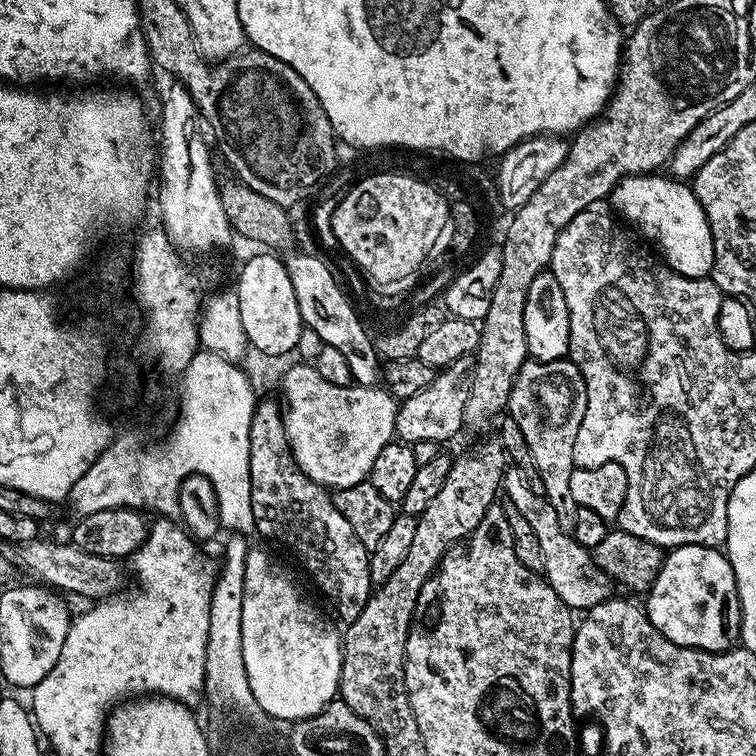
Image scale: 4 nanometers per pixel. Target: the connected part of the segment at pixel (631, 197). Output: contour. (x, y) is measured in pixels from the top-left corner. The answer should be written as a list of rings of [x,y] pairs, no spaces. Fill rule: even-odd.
[[[664,174],[624,176],[614,186],[610,203],[664,251],[665,265],[689,280],[703,280],[711,273],[714,262],[714,242],[706,214],[687,183],[660,175]]]

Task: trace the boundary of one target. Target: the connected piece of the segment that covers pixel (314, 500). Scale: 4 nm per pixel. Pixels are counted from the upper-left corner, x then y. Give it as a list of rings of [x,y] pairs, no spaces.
[[[261,399],[256,405],[253,421],[250,422],[250,490],[252,491],[253,522],[255,531],[264,535],[268,540],[277,540],[285,544],[294,555],[300,556],[306,571],[312,575],[312,580],[336,603],[336,612],[344,619],[351,622],[362,614],[368,597],[374,591],[370,578],[368,565],[369,549],[354,538],[354,530],[350,530],[350,522],[338,514],[334,506],[329,489],[313,480],[300,471],[288,447],[288,437],[284,435],[284,422],[282,408],[279,403],[272,400]]]

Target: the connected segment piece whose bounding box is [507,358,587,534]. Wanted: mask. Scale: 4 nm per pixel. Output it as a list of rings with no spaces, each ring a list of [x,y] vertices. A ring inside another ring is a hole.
[[[568,358],[525,360],[522,370],[518,370],[516,375],[507,406],[510,419],[518,422],[518,430],[522,430],[522,438],[526,438],[528,443],[528,459],[531,467],[536,467],[535,479],[538,484],[540,479],[542,494],[550,506],[554,506],[554,514],[562,530],[569,534],[575,533],[578,519],[574,494],[570,494],[570,474],[575,468],[573,447],[586,406],[583,376],[578,366]]]

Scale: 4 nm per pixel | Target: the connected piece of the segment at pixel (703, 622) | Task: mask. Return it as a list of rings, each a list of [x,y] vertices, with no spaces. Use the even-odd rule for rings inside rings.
[[[684,544],[680,548],[673,548],[664,557],[664,565],[662,570],[656,575],[656,580],[652,583],[651,588],[646,593],[646,611],[648,621],[656,627],[662,635],[670,642],[674,642],[683,648],[700,648],[704,652],[727,652],[740,639],[740,599],[738,598],[738,590],[736,589],[736,579],[734,578],[734,570],[732,564],[728,560],[727,555],[720,548],[707,548],[701,544]]]

